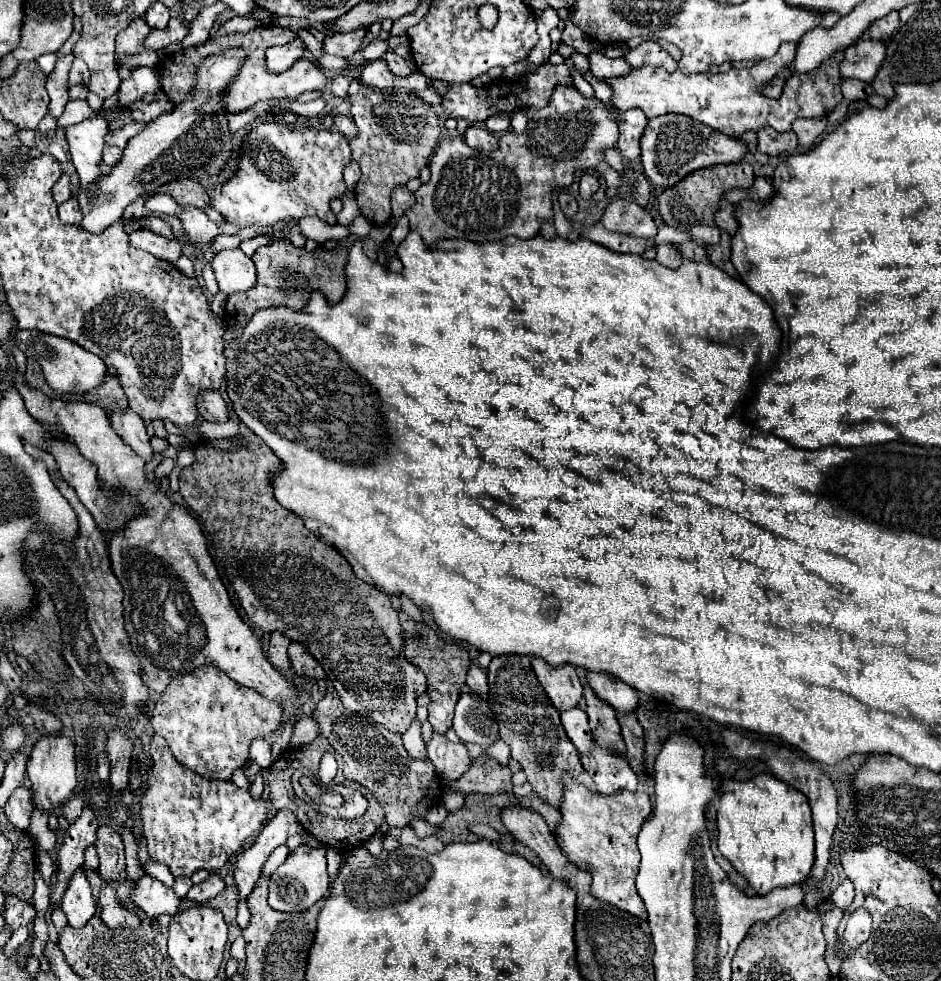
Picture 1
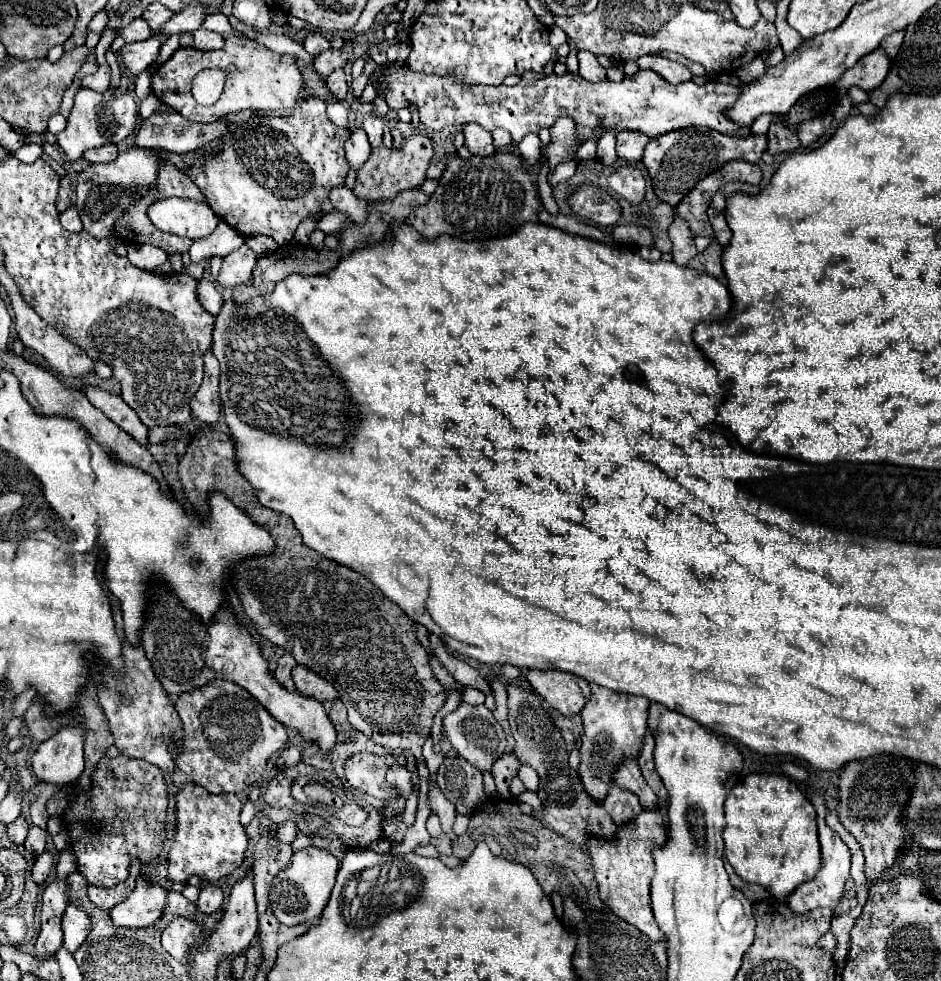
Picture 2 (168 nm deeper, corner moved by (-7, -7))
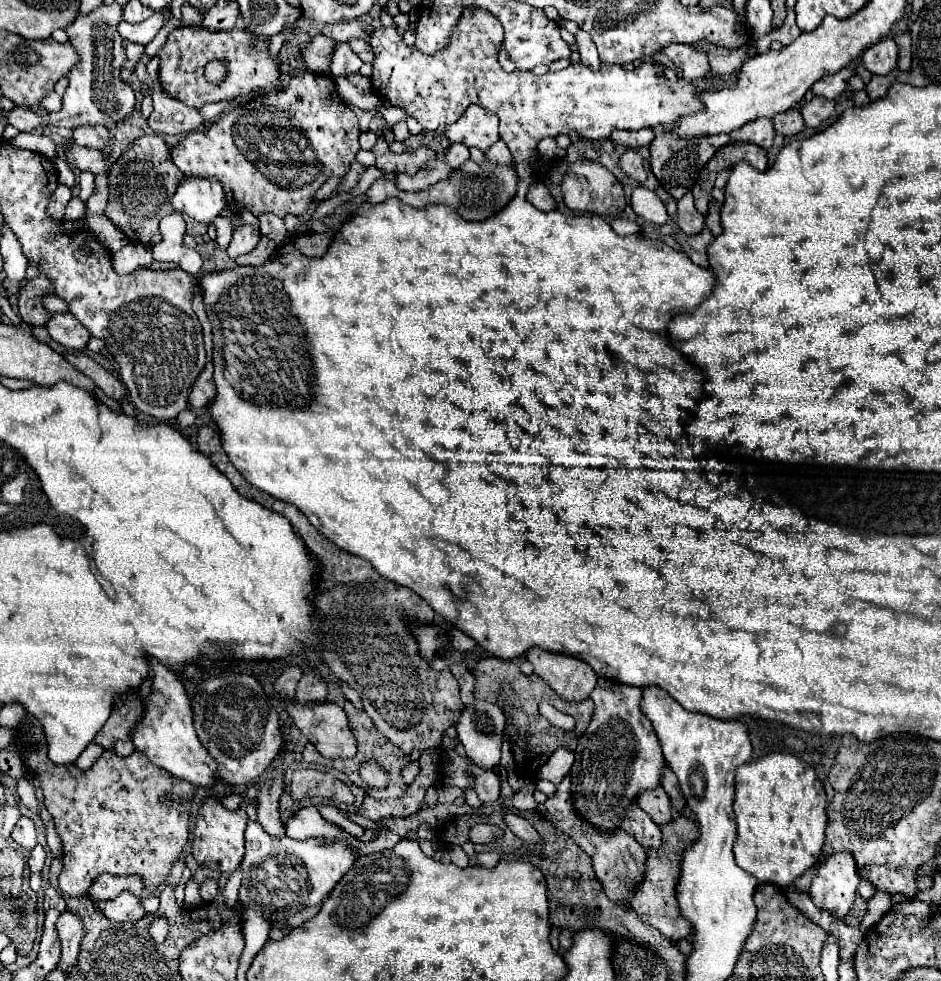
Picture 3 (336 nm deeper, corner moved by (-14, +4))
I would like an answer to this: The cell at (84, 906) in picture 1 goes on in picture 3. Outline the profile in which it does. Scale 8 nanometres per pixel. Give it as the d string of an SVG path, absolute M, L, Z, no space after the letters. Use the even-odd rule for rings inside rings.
M65 910L57 920L57 934L59 934L59 940L61 940L63 952L73 952L79 958L81 940L85 938L83 920L79 920L79 916L75 912Z

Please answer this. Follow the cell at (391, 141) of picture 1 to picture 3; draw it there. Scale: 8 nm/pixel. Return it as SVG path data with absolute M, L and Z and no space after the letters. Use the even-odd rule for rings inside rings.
M385 138L377 140L377 144L373 146L373 154L375 154L375 166L387 176L389 174L415 176L421 170L421 166L425 166L429 160L436 157L436 152L427 146L419 146L417 150L395 154L389 150L389 144Z

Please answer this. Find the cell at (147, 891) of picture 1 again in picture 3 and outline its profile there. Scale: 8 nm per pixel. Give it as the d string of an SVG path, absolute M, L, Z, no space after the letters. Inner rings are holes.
M121 892L117 898L111 898L111 900L105 900L103 904L95 902L97 908L101 908L101 912L109 918L109 920L115 920L115 922L133 922L133 920L139 920L145 916L145 910L141 906L141 900L133 894L133 892Z

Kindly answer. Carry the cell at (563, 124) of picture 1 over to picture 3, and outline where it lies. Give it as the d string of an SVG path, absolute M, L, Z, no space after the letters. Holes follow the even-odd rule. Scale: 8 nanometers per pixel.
M483 160L479 166L475 166L473 174L465 172L463 168L457 168L451 172L451 176L447 180L443 180L423 192L399 192L399 188L395 188L393 180L385 180L385 178L375 180L373 186L367 190L367 202L379 204L385 198L395 196L413 208L425 208L429 204L445 204L445 206L453 208L465 220L475 222L475 220L487 220L491 216L495 216L497 212L501 212L515 198L517 184L519 184L519 176L517 176L515 166L501 166L501 164Z

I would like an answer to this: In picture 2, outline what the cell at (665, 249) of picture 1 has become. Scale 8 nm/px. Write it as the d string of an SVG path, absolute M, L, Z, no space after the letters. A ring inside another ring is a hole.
M674 217L672 225L668 227L668 237L672 241L672 257L678 265L686 267L686 263L698 253L694 245L694 237L688 229L688 223L680 217Z

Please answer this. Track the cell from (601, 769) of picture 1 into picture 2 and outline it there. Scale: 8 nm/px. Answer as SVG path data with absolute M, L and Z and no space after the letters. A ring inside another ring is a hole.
M612 783L610 787L610 795L604 801L604 809L608 811L608 815L612 817L612 821L616 825L620 823L630 823L632 819L636 819L636 815L640 815L642 807L638 803L638 797L632 795L630 791L620 789L618 785Z

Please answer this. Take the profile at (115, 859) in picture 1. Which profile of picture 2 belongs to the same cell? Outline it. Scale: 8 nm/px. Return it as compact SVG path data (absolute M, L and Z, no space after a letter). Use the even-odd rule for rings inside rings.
M132 861L132 865L130 865L130 877L128 877L124 883L112 887L112 889L94 887L94 885L88 887L88 899L90 899L96 907L100 907L100 909L104 909L104 911L112 909L116 903L124 901L124 899L134 891L136 879L138 879L138 875L140 875L140 867L142 867L140 861Z

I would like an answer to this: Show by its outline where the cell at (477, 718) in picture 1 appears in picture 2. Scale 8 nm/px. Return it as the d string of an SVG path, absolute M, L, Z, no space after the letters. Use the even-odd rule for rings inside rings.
M462 703L456 711L448 713L444 717L444 737L450 741L452 749L466 759L470 765L474 765L480 771L490 771L492 765L502 757L504 747L506 747L506 737L498 721L494 719L492 711L486 709L484 705L468 705Z

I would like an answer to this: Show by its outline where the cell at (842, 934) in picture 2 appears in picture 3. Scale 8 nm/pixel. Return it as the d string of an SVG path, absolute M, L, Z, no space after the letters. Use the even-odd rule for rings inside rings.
M875 892L875 896L867 900L867 912L865 912L863 920L859 922L859 930L865 932L871 926L875 926L879 916L883 916L883 912L887 912L887 908L891 908L891 896L885 892Z

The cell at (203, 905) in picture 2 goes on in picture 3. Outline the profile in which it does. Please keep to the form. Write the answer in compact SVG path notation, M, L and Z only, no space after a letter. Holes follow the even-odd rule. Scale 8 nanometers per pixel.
M205 880L201 884L201 896L205 902L213 902L219 896L219 884L215 880Z

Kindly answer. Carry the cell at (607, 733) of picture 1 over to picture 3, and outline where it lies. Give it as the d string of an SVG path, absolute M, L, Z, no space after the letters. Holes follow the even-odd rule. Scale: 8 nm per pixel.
M661 786L645 790L645 792L639 792L637 802L657 824L663 824L663 820L667 820L667 816L673 816L671 800L669 800L667 792Z

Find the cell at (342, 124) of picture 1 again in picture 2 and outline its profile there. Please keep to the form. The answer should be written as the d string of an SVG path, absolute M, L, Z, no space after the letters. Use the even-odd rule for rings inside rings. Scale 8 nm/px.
M362 129L352 131L352 137L346 141L344 149L347 161L354 169L360 169L360 165L364 165L370 157L370 143Z

